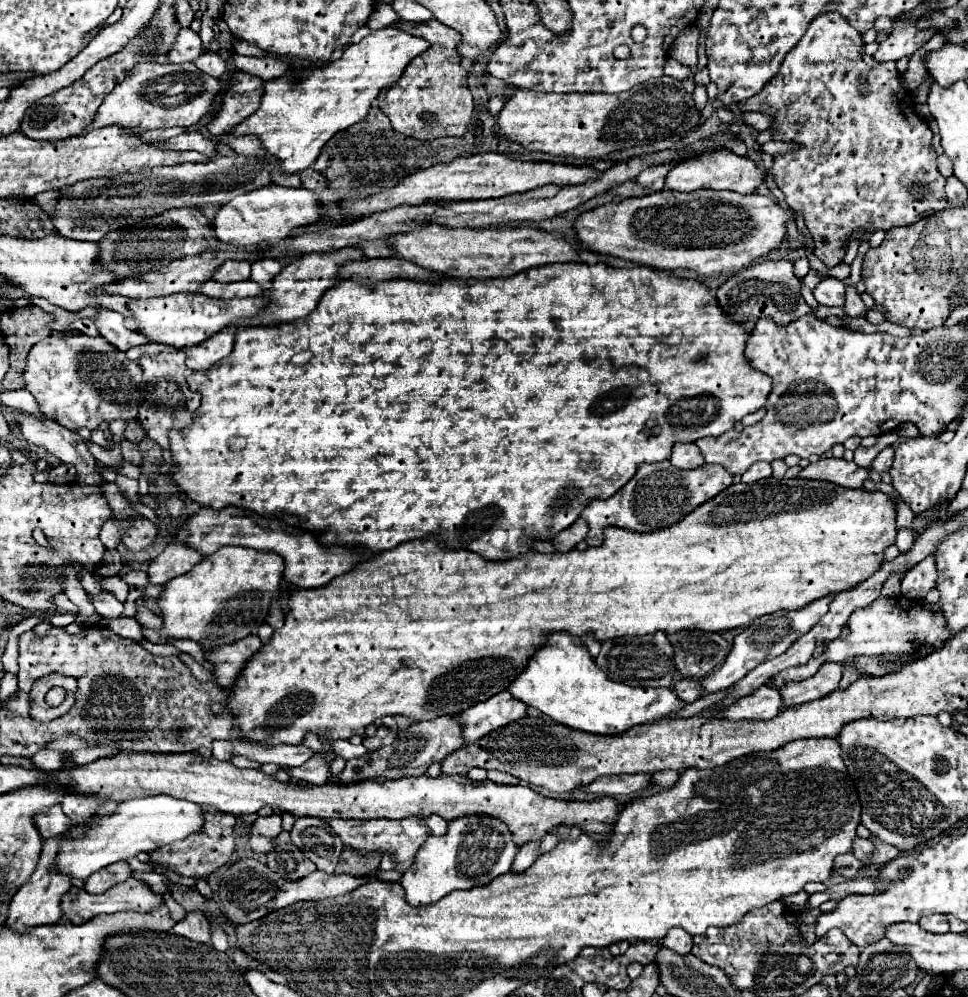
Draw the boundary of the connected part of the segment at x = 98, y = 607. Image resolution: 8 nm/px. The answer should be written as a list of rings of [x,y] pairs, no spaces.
[[[101,591],[97,597],[91,597],[93,599],[93,605],[95,605],[95,611],[101,615],[101,617],[109,617],[109,619],[115,619],[115,617],[121,617],[123,613],[123,603],[109,591]]]

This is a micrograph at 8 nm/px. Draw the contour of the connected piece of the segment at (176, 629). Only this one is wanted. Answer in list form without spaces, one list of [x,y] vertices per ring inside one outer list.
[[[221,547],[213,555],[203,557],[201,563],[197,563],[191,571],[171,579],[163,593],[159,595],[159,607],[163,613],[163,637],[179,637],[179,639],[193,639],[201,645],[213,645],[211,649],[219,649],[221,645],[235,643],[251,633],[257,633],[257,629],[265,623],[269,615],[271,601],[275,593],[279,591],[281,579],[283,579],[283,559],[271,551],[255,551],[249,547]]]

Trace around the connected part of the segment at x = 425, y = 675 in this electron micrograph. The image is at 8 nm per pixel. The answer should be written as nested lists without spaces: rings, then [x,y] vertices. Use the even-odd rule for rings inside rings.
[[[767,477],[767,479],[761,479],[761,481],[755,481],[755,483],[733,483],[731,487],[727,487],[725,491],[721,491],[719,495],[715,495],[713,499],[701,503],[695,511],[691,511],[689,515],[685,515],[681,521],[669,525],[669,527],[663,527],[663,529],[657,529],[657,531],[649,531],[649,533],[637,533],[637,531],[629,531],[629,529],[621,529],[621,527],[605,527],[603,529],[603,545],[599,547],[587,547],[585,551],[579,551],[579,549],[573,549],[573,551],[567,551],[567,553],[539,553],[539,551],[527,551],[515,559],[507,559],[507,561],[487,561],[483,559],[481,555],[473,553],[473,551],[467,551],[467,549],[447,549],[443,547],[435,537],[427,537],[427,539],[413,539],[413,541],[405,541],[401,545],[397,545],[395,549],[389,549],[389,551],[379,551],[375,553],[375,557],[367,563],[359,563],[355,569],[351,569],[347,575],[341,575],[341,577],[335,577],[331,583],[327,583],[325,587],[317,587],[317,589],[295,589],[289,597],[289,611],[285,615],[285,625],[283,629],[275,629],[273,633],[273,639],[269,645],[263,645],[263,651],[259,651],[259,655],[255,655],[255,659],[251,659],[251,663],[247,663],[247,671],[243,671],[243,679],[239,679],[239,687],[231,689],[231,697],[227,699],[227,705],[231,709],[231,713],[235,715],[235,725],[241,729],[241,737],[247,737],[247,739],[255,739],[259,743],[267,743],[267,745],[275,745],[275,743],[289,743],[289,745],[299,745],[303,741],[303,735],[307,731],[323,737],[327,735],[329,739],[337,741],[337,739],[349,739],[351,735],[365,735],[365,729],[369,723],[373,723],[375,719],[383,717],[383,715],[405,715],[413,721],[425,721],[425,719],[435,719],[435,717],[441,717],[441,715],[455,715],[467,707],[471,707],[473,703],[479,703],[479,701],[485,701],[489,699],[491,695],[507,689],[517,677],[519,673],[527,667],[529,659],[541,649],[545,647],[545,635],[551,635],[555,631],[565,631],[565,633],[571,633],[571,635],[585,635],[585,633],[593,633],[597,641],[609,641],[609,639],[617,639],[617,637],[643,637],[643,635],[651,635],[655,631],[663,631],[667,635],[675,633],[675,631],[683,631],[683,629],[699,629],[699,631],[729,631],[729,629],[737,629],[737,627],[745,627],[749,625],[753,619],[757,619],[759,615],[767,615],[767,613],[775,613],[775,611],[781,611],[781,609],[801,609],[805,607],[807,603],[819,599],[819,597],[825,597],[829,593],[837,593],[837,591],[847,591],[847,587],[855,587],[855,583],[861,583],[863,579],[867,579],[867,575],[873,575],[873,571],[879,569],[879,563],[883,561],[883,551],[885,547],[889,547],[891,543],[895,543],[895,531],[897,531],[897,525],[895,525],[895,507],[891,503],[891,499],[881,493],[881,491],[865,491],[865,489],[843,489],[835,483],[829,483],[829,481],[817,481],[817,479],[799,479],[799,477],[793,477],[793,479],[775,479],[775,477]]]

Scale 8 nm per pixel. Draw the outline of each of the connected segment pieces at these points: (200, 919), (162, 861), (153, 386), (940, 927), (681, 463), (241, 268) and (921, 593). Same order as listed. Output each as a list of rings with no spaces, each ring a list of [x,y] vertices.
[[[187,911],[185,919],[181,919],[179,923],[173,925],[173,933],[193,939],[197,943],[211,943],[209,941],[209,923],[207,923],[207,915],[203,911]]]
[[[207,809],[207,819],[205,819],[203,831],[199,831],[199,835],[189,835],[187,839],[183,839],[183,843],[171,843],[171,847],[161,847],[159,851],[153,851],[151,863],[169,867],[185,877],[205,877],[211,871],[229,863],[231,853],[235,849],[233,827],[235,827],[235,815],[223,813],[217,809]]]
[[[157,353],[153,357],[141,357],[137,363],[143,367],[143,383],[147,385],[147,393],[139,405],[139,423],[147,431],[161,449],[169,449],[169,431],[171,429],[187,429],[193,425],[193,415],[201,405],[201,395],[191,391],[187,385],[187,367],[183,365],[185,353]]]
[[[927,915],[919,921],[919,927],[931,931],[931,933],[947,933],[949,931],[949,923],[945,915]]]
[[[677,443],[677,445],[673,447],[673,455],[671,455],[669,461],[671,461],[677,469],[697,469],[697,467],[705,465],[703,455],[701,455],[701,451],[697,449],[695,443],[687,443],[687,445]]]
[[[227,261],[213,273],[213,279],[223,281],[223,283],[247,281],[249,273],[251,273],[251,263],[247,263],[247,261]]]
[[[929,555],[927,559],[923,559],[923,563],[917,563],[903,575],[901,595],[913,601],[921,601],[925,599],[927,591],[935,587],[935,581],[937,581],[935,555]]]

